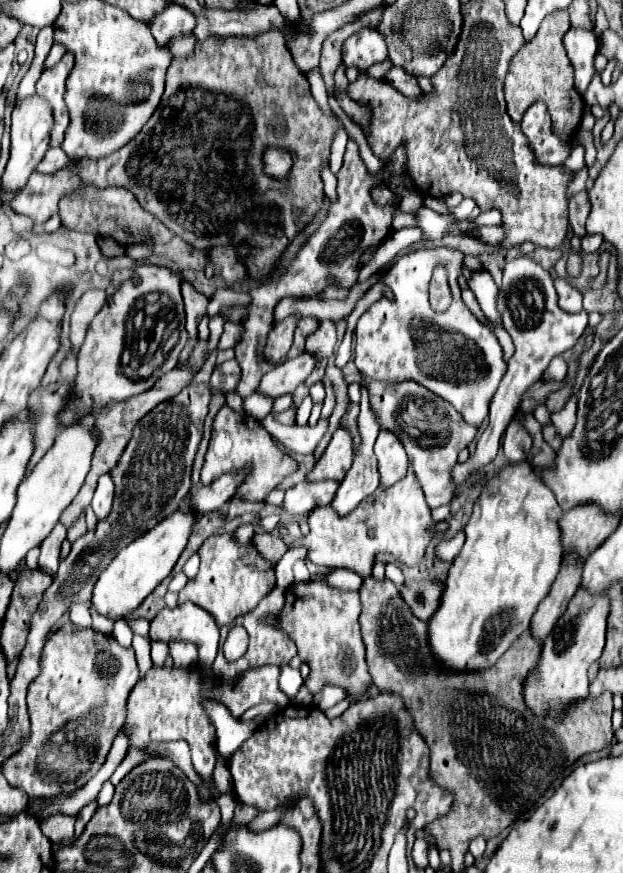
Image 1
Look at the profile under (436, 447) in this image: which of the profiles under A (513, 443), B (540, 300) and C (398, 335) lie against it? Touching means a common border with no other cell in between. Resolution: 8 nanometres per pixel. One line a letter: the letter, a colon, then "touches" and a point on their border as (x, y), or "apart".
A: apart
B: touches (452, 476)
C: touches (429, 390)

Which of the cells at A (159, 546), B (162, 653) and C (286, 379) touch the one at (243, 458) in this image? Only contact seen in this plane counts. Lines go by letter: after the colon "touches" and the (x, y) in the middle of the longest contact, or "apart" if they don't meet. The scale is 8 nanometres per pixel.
A: apart
B: apart
C: apart

